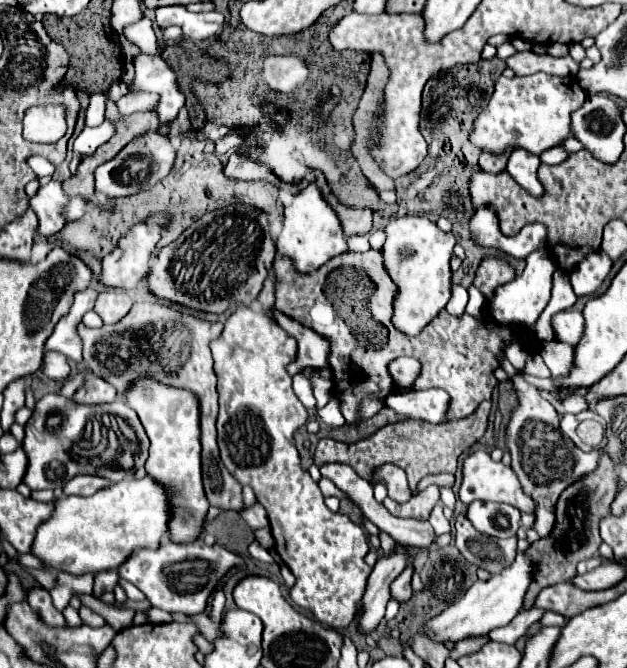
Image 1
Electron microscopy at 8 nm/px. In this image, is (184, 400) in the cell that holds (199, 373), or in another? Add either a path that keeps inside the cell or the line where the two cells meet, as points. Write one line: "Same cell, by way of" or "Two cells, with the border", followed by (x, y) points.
Two cells, with the border (134, 380), (138, 380), (139, 376), (149, 375), (157, 380), (161, 380), (161, 382), (193, 391), (198, 396), (201, 403), (201, 452)

